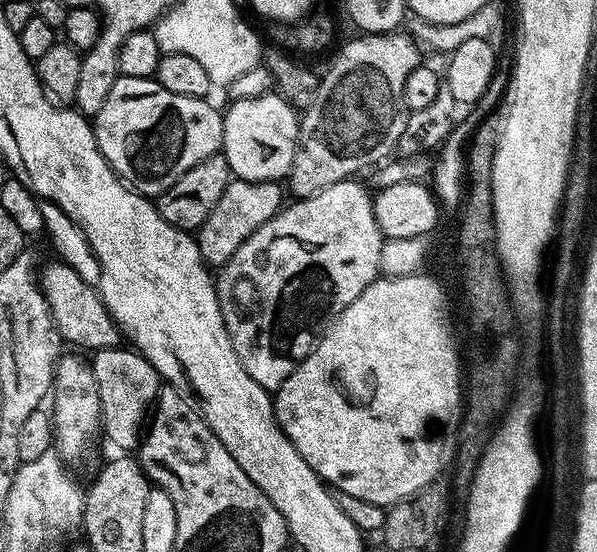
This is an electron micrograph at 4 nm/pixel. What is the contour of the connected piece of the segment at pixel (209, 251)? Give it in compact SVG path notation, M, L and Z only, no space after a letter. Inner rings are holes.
M235 178L227 185L225 192L221 192L221 200L209 212L209 216L203 221L197 231L199 251L203 261L211 268L222 268L225 263L265 224L274 214L278 214L285 205L282 185L279 182L250 182Z

